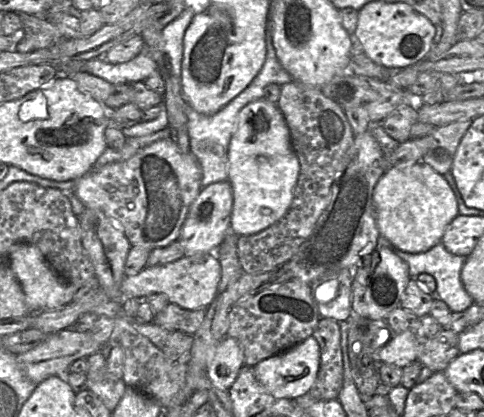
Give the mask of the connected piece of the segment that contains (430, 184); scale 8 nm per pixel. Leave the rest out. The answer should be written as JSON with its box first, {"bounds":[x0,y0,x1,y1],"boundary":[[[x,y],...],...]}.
{"bounds":[372,161,459,253],"boundary":[[[422,161],[385,170],[372,199],[380,235],[408,253],[423,253],[441,243],[446,227],[459,215],[456,197],[445,178]]]}

